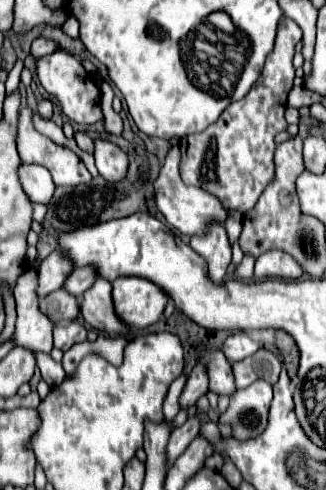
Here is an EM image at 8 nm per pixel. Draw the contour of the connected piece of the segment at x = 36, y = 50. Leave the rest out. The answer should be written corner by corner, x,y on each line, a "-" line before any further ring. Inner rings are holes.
37,37
31,43
31,57
43,57
43,55
51,55
53,51
57,51
57,43
53,43
47,37

